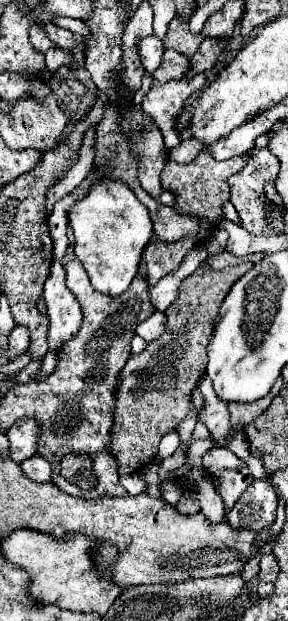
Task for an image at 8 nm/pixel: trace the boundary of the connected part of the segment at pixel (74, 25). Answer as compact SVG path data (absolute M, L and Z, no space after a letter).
M54 17L54 21L52 21L52 23L56 23L58 27L68 29L68 31L72 31L74 35L76 35L76 33L78 33L78 35L82 35L86 41L90 41L90 39L92 39L92 31L90 31L90 27L88 27L84 21L70 19L70 17Z

